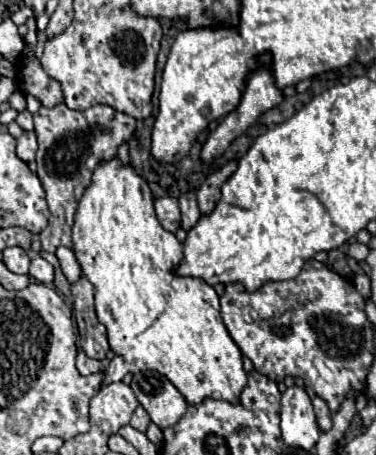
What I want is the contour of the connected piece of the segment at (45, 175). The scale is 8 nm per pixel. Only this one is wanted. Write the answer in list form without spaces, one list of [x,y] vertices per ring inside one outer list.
[[[59,103],[57,107],[41,107],[35,115],[35,133],[39,141],[37,149],[37,175],[43,183],[49,203],[49,225],[39,233],[43,251],[55,253],[57,247],[71,247],[71,227],[75,215],[75,203],[81,199],[85,187],[91,183],[91,173],[99,161],[117,155],[117,147],[127,141],[135,131],[135,119],[115,111],[109,105],[95,105],[87,111],[73,111]]]

